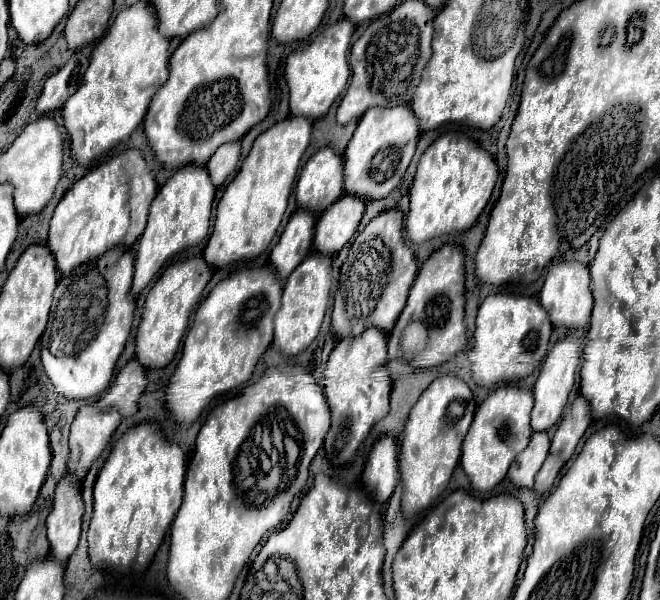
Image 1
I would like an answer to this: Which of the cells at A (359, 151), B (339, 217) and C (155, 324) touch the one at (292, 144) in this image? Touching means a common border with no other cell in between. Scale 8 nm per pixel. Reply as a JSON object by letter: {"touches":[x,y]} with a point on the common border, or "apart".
{"A":"apart","B":"apart","C":{"touches":[206,262]}}

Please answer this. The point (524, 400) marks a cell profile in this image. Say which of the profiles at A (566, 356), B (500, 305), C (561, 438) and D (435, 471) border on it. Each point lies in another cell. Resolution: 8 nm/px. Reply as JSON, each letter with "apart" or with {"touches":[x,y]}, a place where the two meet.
{"A":{"touches":[531,411]},"B":{"touches":[504,383]},"C":"apart","D":{"touches":[466,432]}}

